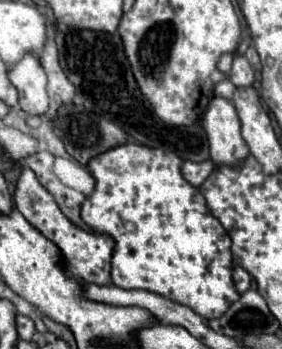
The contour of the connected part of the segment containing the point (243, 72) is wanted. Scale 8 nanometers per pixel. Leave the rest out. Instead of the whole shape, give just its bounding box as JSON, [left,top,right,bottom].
[230,52,256,86]

